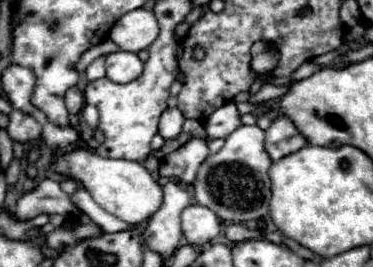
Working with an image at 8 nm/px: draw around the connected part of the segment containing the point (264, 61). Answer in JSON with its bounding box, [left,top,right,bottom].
[250,41,280,83]

